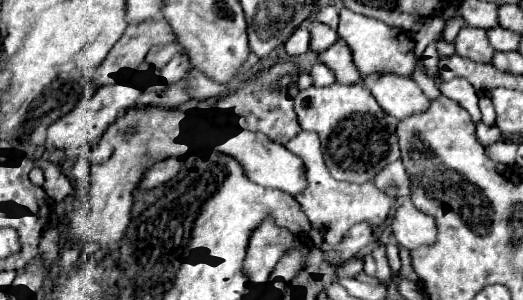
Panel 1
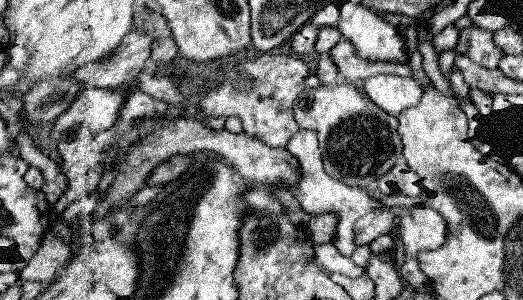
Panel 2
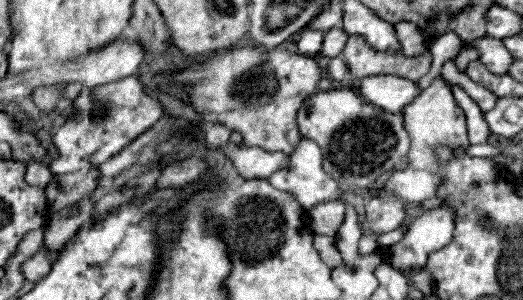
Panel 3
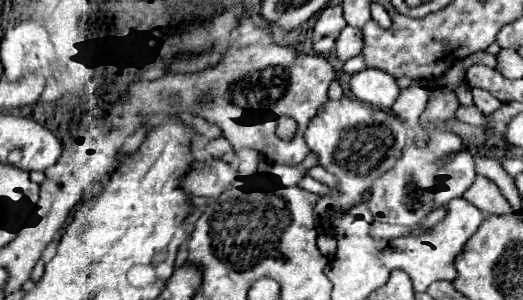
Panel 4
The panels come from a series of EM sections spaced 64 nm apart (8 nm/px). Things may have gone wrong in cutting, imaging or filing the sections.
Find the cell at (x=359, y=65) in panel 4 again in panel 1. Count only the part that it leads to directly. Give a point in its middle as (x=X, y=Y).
(x=321, y=75)

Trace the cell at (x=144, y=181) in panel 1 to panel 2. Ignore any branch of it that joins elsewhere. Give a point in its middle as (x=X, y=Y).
(x=168, y=171)

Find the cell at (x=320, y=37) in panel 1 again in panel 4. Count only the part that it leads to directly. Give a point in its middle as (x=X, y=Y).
(x=349, y=44)

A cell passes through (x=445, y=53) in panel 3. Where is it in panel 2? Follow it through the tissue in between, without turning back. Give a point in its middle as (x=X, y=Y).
(x=444, y=40)

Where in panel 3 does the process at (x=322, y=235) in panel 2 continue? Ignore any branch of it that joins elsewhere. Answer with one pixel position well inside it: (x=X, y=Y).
(x=327, y=218)

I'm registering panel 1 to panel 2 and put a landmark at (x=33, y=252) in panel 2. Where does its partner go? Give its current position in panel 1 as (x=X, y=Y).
(x=29, y=249)

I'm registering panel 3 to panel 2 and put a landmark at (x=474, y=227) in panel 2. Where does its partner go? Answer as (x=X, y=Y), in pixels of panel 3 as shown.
(x=473, y=227)

